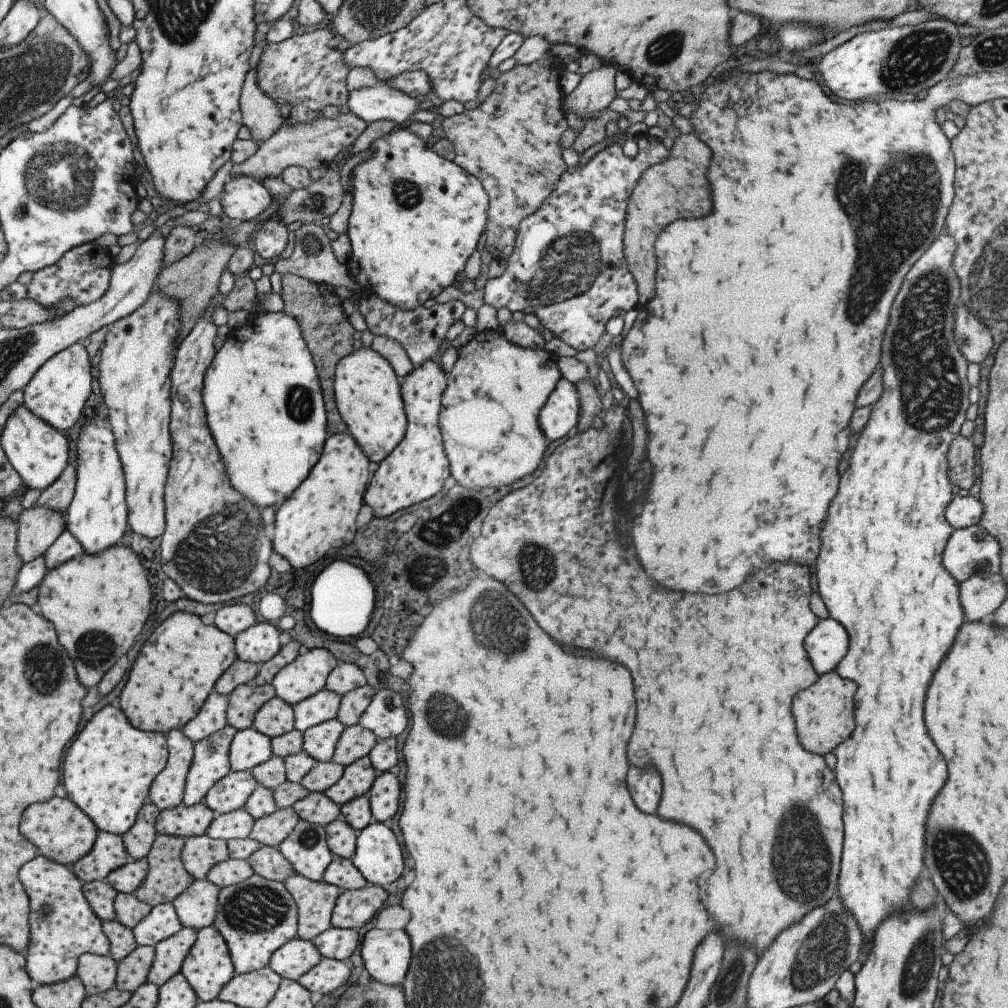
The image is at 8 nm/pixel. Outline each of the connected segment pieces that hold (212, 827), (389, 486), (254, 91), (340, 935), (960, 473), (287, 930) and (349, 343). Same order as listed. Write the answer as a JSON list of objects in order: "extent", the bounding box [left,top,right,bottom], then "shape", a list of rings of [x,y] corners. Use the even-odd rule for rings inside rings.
[{"extent":[204,808,254,840],"shape":[[[243,808],[237,809],[214,817],[204,834],[215,840],[246,839],[254,821]]]},{"extent":[362,359,450,518],"shape":[[[427,359],[403,376],[399,384],[399,394],[403,403],[402,408],[406,416],[406,427],[399,444],[383,460],[377,463],[377,469],[370,475],[362,498],[362,502],[371,508],[373,516],[377,518],[389,516],[398,510],[407,510],[409,506],[417,510],[415,506],[425,498],[437,494],[441,490],[445,479],[450,476],[448,460],[442,447],[441,435],[438,429],[440,398],[446,385],[446,376],[443,369],[438,365],[437,359]]]},{"extent":[238,66,284,143],"shape":[[[255,66],[246,72],[238,105],[243,129],[249,130],[251,140],[261,143],[282,125],[284,118],[275,101],[259,88],[256,76]]]},{"extent":[311,926,361,962],"shape":[[[330,926],[311,941],[322,957],[346,962],[351,953],[358,948],[360,939],[361,932]]]},{"extent":[946,436,975,488],"shape":[[[957,436],[949,445],[946,459],[948,462],[949,482],[967,488],[973,484],[973,468],[975,468],[975,454],[973,453],[973,443],[970,438]]]},{"extent":[212,875,296,975],"shape":[[[251,875],[239,884],[219,889],[217,912],[212,924],[223,937],[227,947],[235,975],[245,974],[267,967],[268,960],[274,950],[296,936],[296,906],[283,883]]]},{"extent":[280,275,354,434],"shape":[[[297,275],[281,276],[280,297],[282,298],[282,311],[293,315],[299,323],[303,340],[309,349],[320,384],[324,409],[327,415],[327,434],[345,433],[346,424],[338,415],[333,392],[334,368],[337,361],[354,352],[353,334],[354,328],[347,321],[341,302],[329,292],[326,283],[314,283]]]}]

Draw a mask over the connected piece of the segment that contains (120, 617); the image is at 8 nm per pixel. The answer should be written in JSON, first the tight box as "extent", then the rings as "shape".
{"extent":[36,542,151,688],"shape":[[[119,542],[101,552],[80,553],[51,567],[36,586],[41,616],[53,624],[57,640],[71,656],[77,678],[85,688],[97,684],[115,660],[131,648],[149,618],[151,584],[145,573],[137,555]]]}

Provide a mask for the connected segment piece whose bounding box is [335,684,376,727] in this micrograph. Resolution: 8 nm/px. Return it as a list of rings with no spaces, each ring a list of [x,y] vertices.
[[[365,684],[340,695],[336,718],[344,727],[358,724],[359,715],[367,708],[376,691]]]

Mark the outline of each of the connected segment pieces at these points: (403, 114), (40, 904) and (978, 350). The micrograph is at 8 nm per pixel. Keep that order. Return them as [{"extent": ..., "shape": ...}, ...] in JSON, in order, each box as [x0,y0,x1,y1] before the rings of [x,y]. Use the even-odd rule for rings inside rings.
[{"extent":[346,83,418,125],"shape":[[[385,83],[348,91],[346,105],[349,111],[362,118],[367,125],[378,120],[393,121],[396,124],[403,122],[418,107],[413,96],[407,96]]]},{"extent":[19,856,109,985],"shape":[[[35,856],[19,868],[19,882],[29,896],[28,939],[24,953],[25,972],[39,985],[58,983],[75,974],[80,954],[105,956],[109,945],[98,916],[83,896],[82,882],[65,866]]]},{"extent":[953,306,993,364],"shape":[[[964,306],[954,311],[953,338],[956,340],[959,352],[966,358],[966,362],[979,364],[985,360],[993,340],[992,333],[977,320]]]}]

